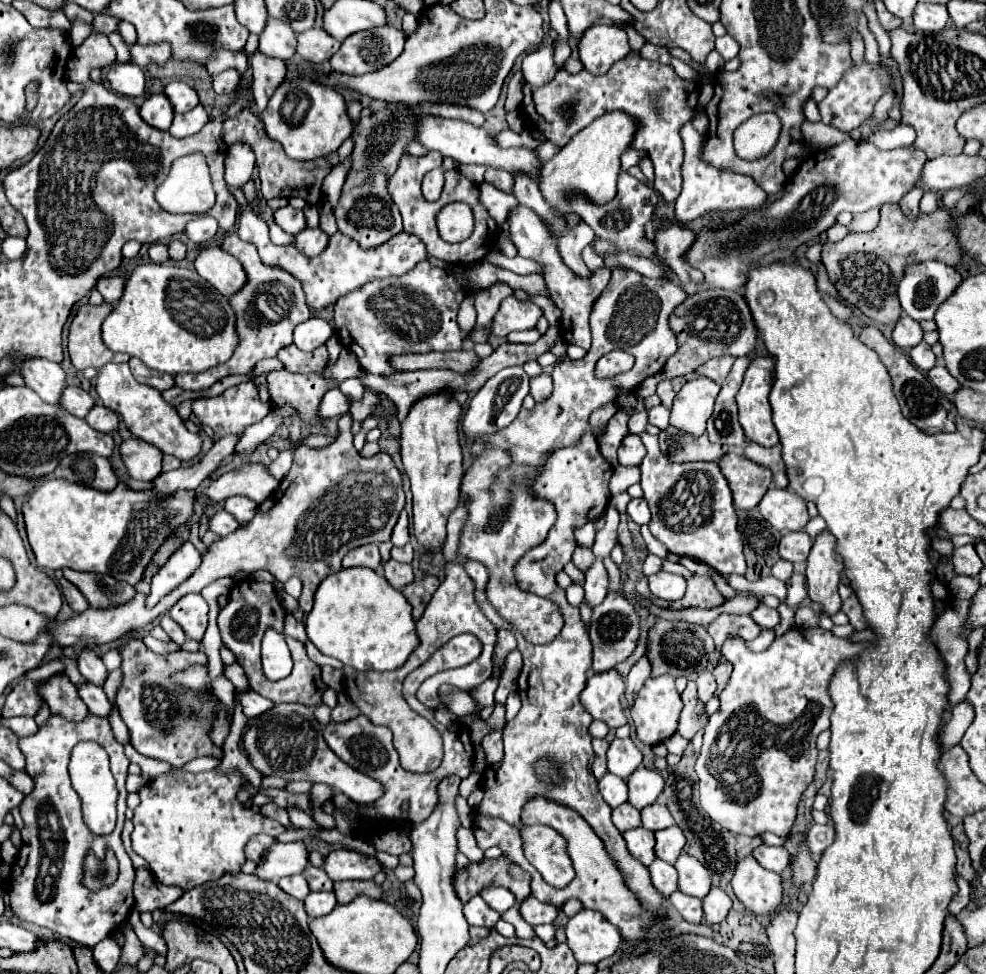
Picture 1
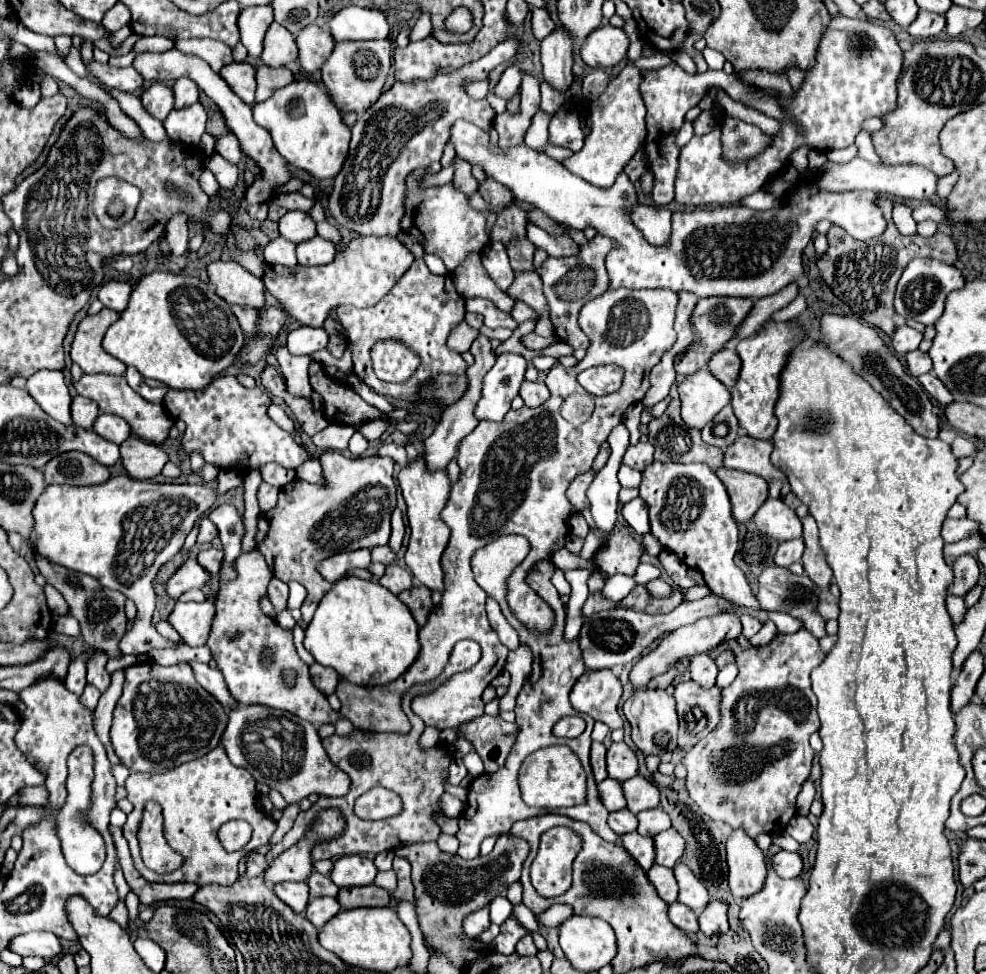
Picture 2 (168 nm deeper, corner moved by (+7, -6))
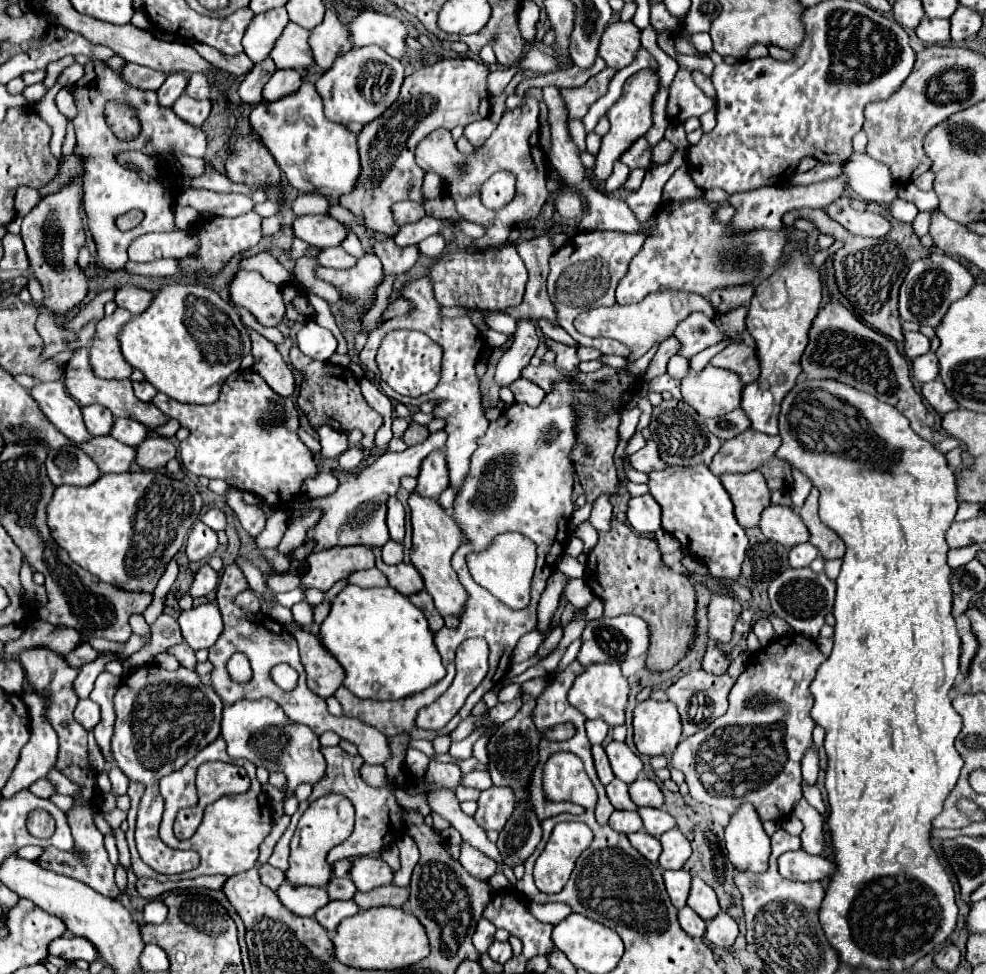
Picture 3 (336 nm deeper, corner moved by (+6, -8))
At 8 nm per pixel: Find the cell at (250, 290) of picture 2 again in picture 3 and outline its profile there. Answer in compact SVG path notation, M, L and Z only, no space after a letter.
M238 270L228 292L232 304L250 310L262 326L278 326L282 322L284 300L280 286L268 282L260 272Z

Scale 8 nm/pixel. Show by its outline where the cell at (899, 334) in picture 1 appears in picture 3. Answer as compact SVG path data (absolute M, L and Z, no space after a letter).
M904 332L904 354L912 360L930 350L930 340L920 332Z

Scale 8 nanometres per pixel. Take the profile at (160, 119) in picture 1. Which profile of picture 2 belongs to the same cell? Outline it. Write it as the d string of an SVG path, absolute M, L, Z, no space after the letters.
M157 82L157 84L151 84L143 96L143 106L145 110L155 116L157 120L165 120L167 114L173 110L173 102L175 102L175 96L173 96L173 88L169 84L163 84L163 82Z

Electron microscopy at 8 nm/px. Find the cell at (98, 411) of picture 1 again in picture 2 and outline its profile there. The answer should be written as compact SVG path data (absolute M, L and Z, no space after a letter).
M99 414L93 430L103 436L105 440L109 442L115 442L115 444L121 444L125 442L129 436L131 436L131 428L129 424L119 418L119 416L113 416L113 414Z

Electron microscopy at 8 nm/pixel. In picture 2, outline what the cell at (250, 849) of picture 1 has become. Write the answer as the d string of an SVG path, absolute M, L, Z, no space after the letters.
M253 852L253 854L249 856L249 862L247 862L247 876L249 876L249 878L263 876L265 868L267 868L267 860L265 860L265 856Z

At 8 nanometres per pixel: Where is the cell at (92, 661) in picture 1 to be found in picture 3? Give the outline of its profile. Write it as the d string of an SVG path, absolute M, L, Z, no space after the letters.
M90 698L80 700L76 710L74 710L74 718L86 728L86 730L94 730L94 726L100 720L100 706L96 702L92 702Z

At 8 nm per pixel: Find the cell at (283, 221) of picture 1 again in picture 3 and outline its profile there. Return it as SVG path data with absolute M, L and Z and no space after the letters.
M322 214L298 216L292 224L292 232L294 232L294 238L300 238L316 248L338 246L346 236L344 224Z

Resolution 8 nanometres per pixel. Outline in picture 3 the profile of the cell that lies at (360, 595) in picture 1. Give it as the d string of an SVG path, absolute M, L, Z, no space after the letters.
M348 584L330 606L326 620L320 626L320 640L322 646L342 664L346 678L344 686L356 694L358 698L372 698L372 700L398 700L410 694L416 694L430 684L438 682L446 670L440 662L440 654L432 642L432 632L424 614L408 602L406 596L396 592L394 588L360 588Z

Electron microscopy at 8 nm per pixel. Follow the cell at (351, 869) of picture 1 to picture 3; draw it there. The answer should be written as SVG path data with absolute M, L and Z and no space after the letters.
M360 856L358 860L352 860L350 878L354 880L354 884L360 892L368 892L372 888L390 884L394 878L394 872L382 858Z

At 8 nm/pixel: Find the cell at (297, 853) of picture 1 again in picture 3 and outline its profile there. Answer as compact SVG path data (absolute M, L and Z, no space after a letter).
M328 794L310 804L298 822L298 840L290 844L290 866L286 870L286 882L294 886L324 886L330 880L332 866L326 862L330 848L342 844L354 830L354 806L342 794Z

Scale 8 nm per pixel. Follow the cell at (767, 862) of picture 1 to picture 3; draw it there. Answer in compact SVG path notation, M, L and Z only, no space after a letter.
M804 850L786 852L778 858L778 870L788 880L812 882L822 880L834 872L834 864L822 856L810 856Z

